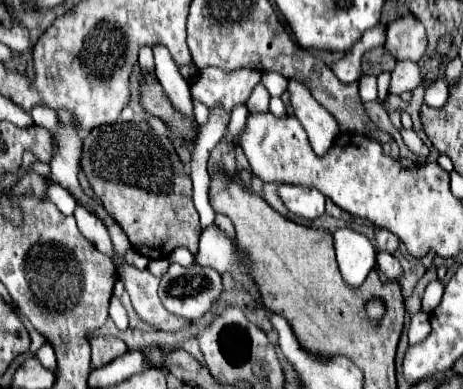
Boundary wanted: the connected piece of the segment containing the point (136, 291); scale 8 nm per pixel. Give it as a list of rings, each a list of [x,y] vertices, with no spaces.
[[[124,265],[122,281],[138,317],[144,323],[152,325],[156,331],[174,333],[192,325],[192,321],[176,317],[164,309],[162,301],[158,299],[160,279],[154,277],[148,269],[138,270],[131,265]]]

